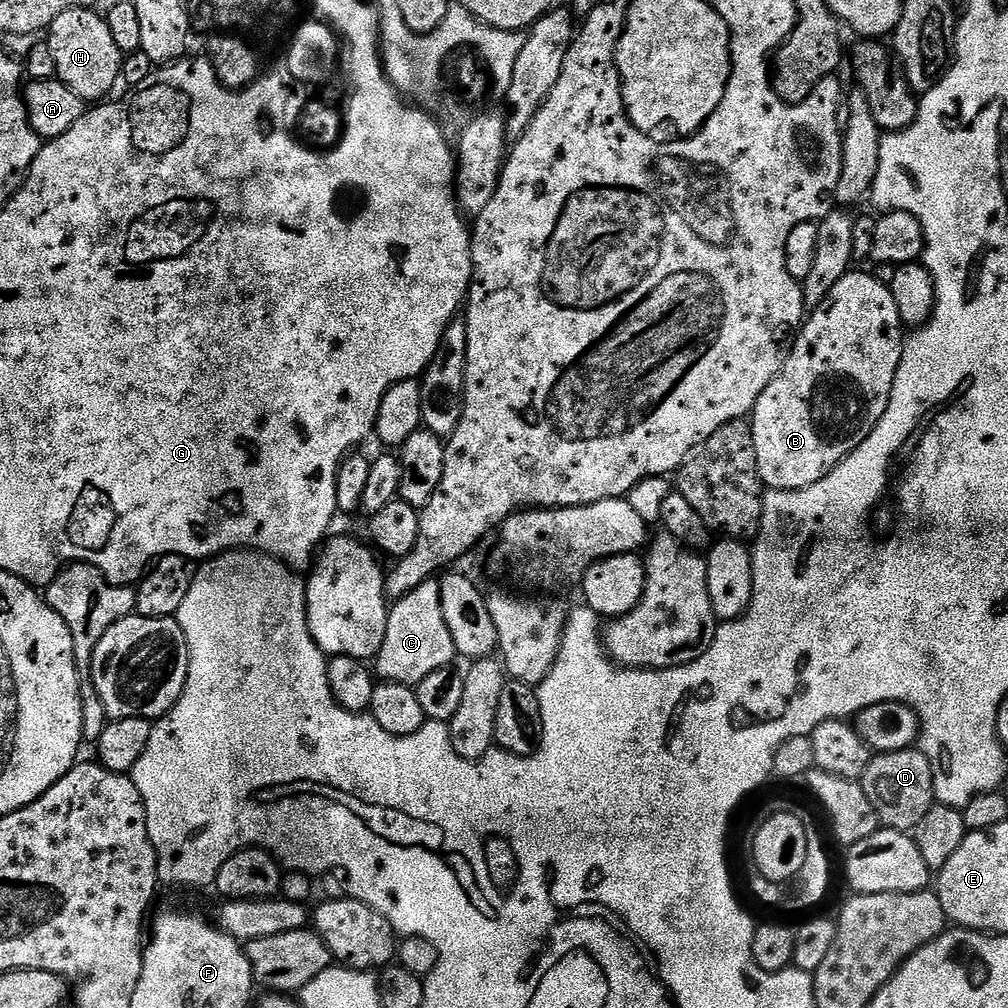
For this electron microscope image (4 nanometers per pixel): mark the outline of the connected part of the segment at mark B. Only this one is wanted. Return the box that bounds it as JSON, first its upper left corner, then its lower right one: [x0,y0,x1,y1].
[751,270,906,492]

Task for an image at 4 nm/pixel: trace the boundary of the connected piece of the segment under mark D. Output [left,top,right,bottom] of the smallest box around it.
[858,747,938,833]

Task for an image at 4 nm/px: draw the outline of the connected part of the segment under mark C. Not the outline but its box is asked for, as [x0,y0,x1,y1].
[375,579,456,686]

